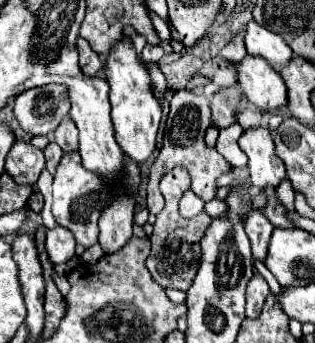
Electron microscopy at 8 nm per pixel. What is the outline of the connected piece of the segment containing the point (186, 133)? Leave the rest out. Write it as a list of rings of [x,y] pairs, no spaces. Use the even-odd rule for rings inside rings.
[[[180,90],[170,100],[170,114],[168,114],[166,132],[164,132],[164,146],[150,168],[150,180],[148,180],[148,210],[152,214],[158,214],[164,208],[164,196],[160,194],[158,184],[160,184],[160,178],[172,170],[172,164],[182,164],[188,170],[192,178],[192,190],[204,202],[216,198],[216,192],[218,192],[216,180],[224,172],[230,172],[232,166],[216,152],[216,148],[206,146],[204,134],[208,128],[208,118],[210,118],[210,110],[208,110],[208,100],[204,96],[198,96],[190,90]]]

